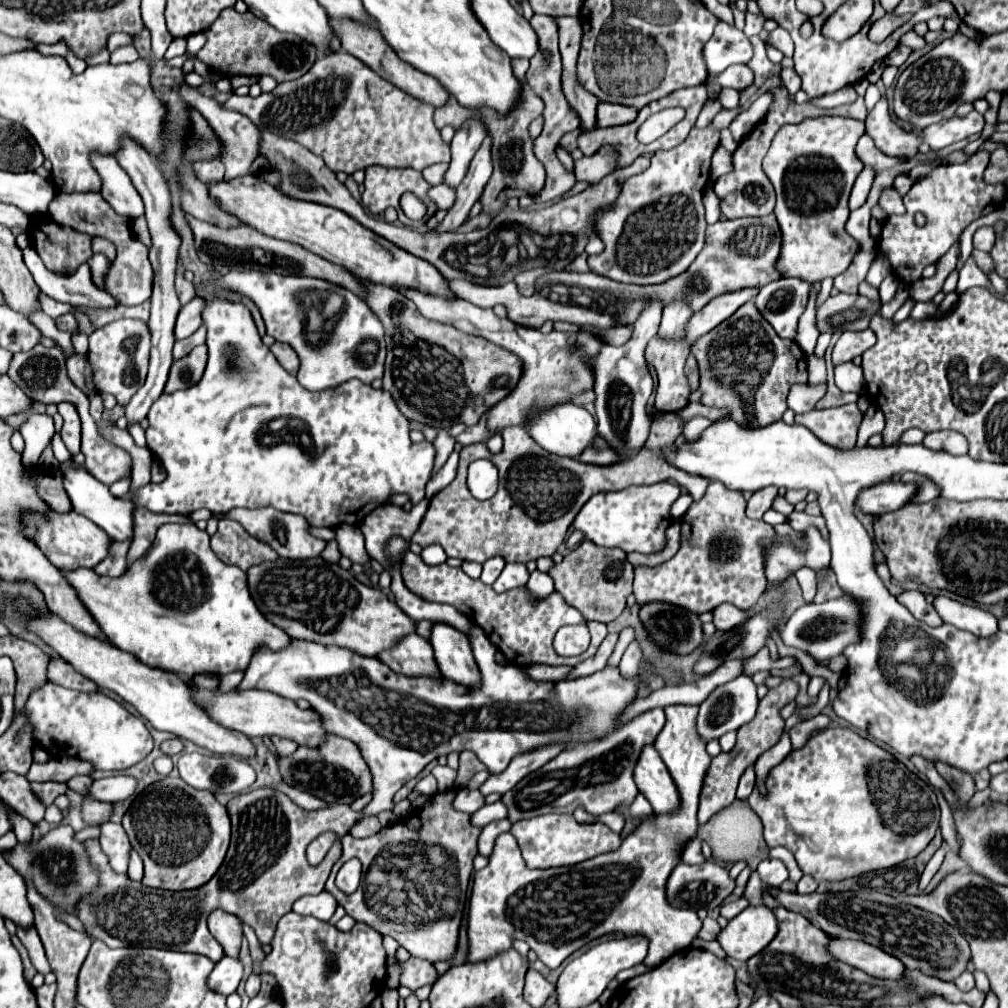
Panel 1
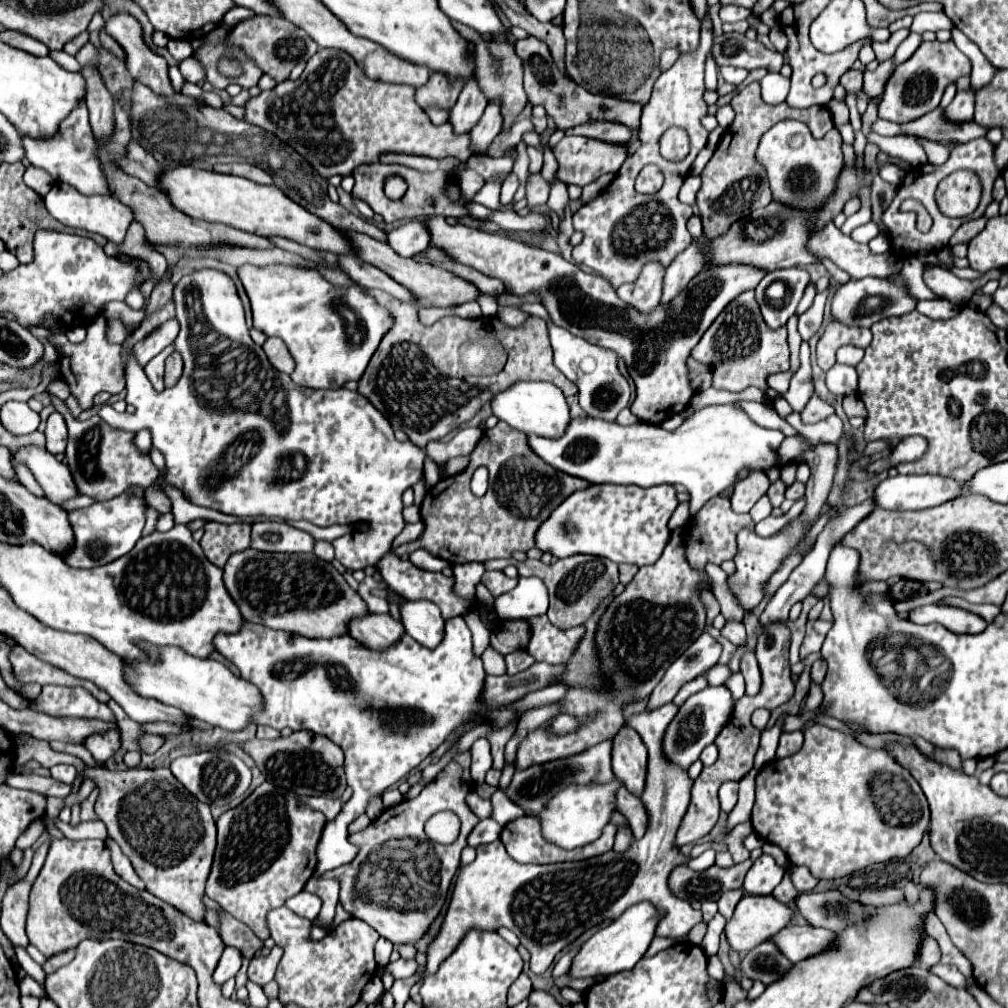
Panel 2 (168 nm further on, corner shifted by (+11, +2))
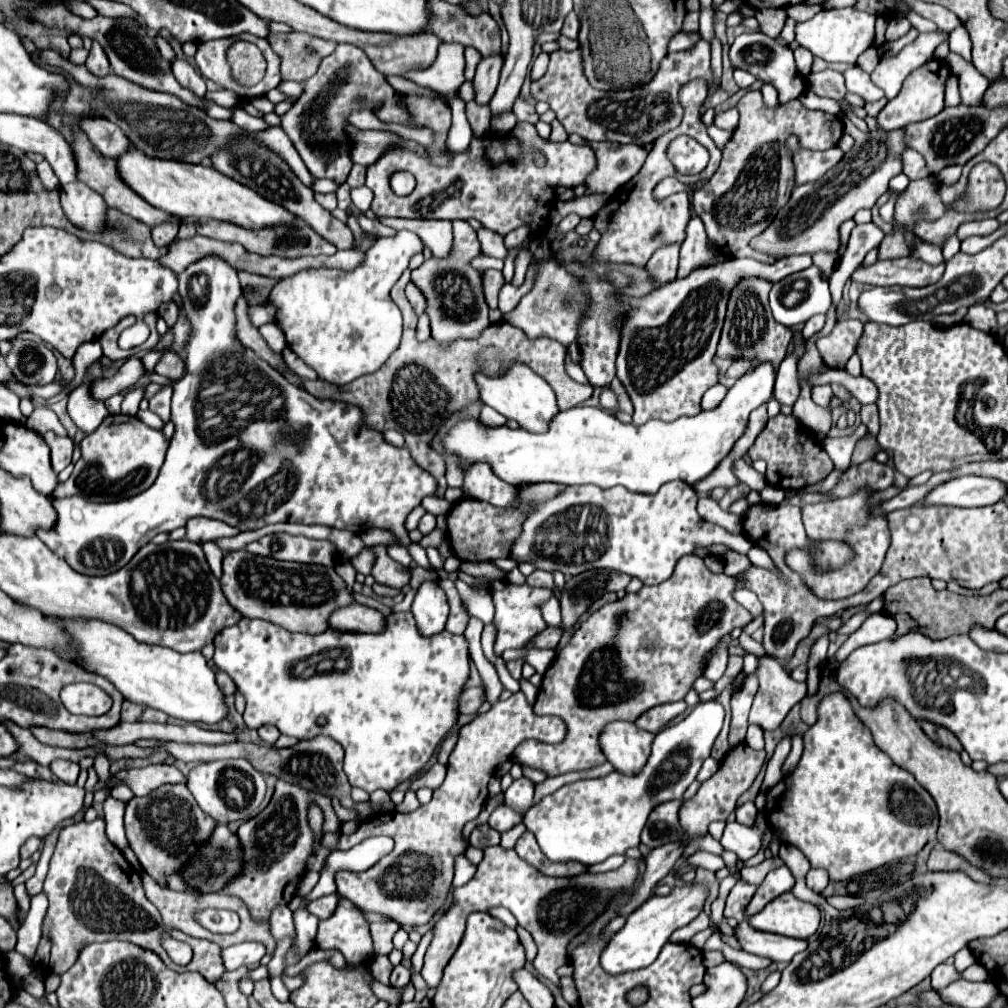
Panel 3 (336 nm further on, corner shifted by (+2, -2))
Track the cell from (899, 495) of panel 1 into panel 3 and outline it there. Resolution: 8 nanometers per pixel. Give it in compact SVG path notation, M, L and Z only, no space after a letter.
M963 475L953 477L935 489L931 489L921 503L927 505L945 505L945 507L983 507L995 501L1001 501L1007 493L1007 485L1003 481L979 475Z

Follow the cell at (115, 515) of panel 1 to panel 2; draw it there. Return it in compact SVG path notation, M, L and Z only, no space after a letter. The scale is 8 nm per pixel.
M26 445L24 449L12 453L12 463L26 465L50 501L62 503L66 499L78 497L70 469L64 463L56 461L56 457L50 455L44 447Z

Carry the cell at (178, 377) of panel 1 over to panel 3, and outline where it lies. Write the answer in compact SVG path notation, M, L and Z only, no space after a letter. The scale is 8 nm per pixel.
M167 353L167 355L157 363L155 373L157 373L157 375L163 375L163 377L167 377L167 379L171 379L171 381L177 381L177 379L181 379L183 373L185 373L185 363L183 363L183 359L181 359L177 353Z

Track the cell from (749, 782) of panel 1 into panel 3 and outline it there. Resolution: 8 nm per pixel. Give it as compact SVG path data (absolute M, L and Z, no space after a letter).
M747 801L735 809L735 817L743 825L751 825L755 821L755 815L757 815L757 807L753 801Z

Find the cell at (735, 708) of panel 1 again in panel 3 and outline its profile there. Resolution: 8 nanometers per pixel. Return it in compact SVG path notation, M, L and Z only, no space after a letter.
M699 703L683 721L655 735L651 757L645 771L637 773L637 777L613 771L601 779L569 783L533 805L529 813L525 813L523 823L537 837L541 851L551 861L573 859L585 865L595 865L611 855L623 855L629 847L639 845L641 829L655 805L683 799L685 789L697 779L703 761L711 755L723 719L725 709L721 703Z

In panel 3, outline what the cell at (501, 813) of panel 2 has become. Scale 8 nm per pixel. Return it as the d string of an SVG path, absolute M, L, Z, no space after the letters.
M527 777L513 781L513 785L505 791L505 805L515 813L527 813L533 805L533 783Z

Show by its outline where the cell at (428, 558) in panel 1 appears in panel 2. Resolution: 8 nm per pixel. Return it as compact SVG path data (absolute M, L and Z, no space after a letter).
M416 549L412 555L410 555L410 561L420 567L420 569L428 569L428 571L442 571L448 563L444 563L442 559L436 559L432 553L424 551L424 549Z

